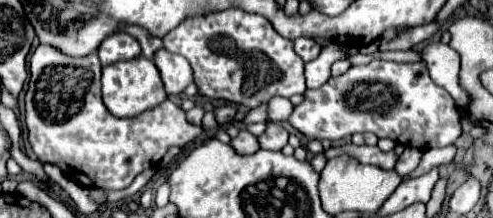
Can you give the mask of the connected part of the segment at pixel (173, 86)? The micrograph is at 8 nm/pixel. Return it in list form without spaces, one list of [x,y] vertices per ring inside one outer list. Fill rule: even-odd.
[[[160,49],[154,53],[154,63],[160,71],[168,95],[180,95],[186,89],[186,85],[192,83],[192,67],[180,55]]]

